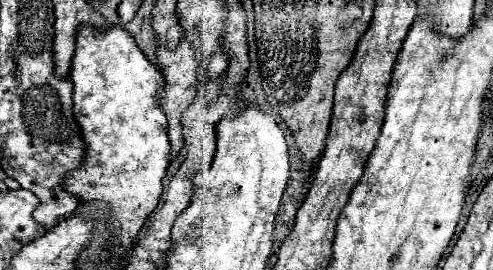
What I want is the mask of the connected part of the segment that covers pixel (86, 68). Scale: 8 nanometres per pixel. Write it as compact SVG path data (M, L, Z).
M114 24L102 30L80 26L76 30L76 52L72 58L70 80L74 84L74 116L82 128L86 142L86 164L68 174L64 188L76 194L82 202L102 200L114 210L114 252L122 252L132 244L148 214L156 208L162 194L162 178L170 164L170 140L166 134L166 116L160 108L160 88L164 78L160 70L136 48L136 40L122 26Z

